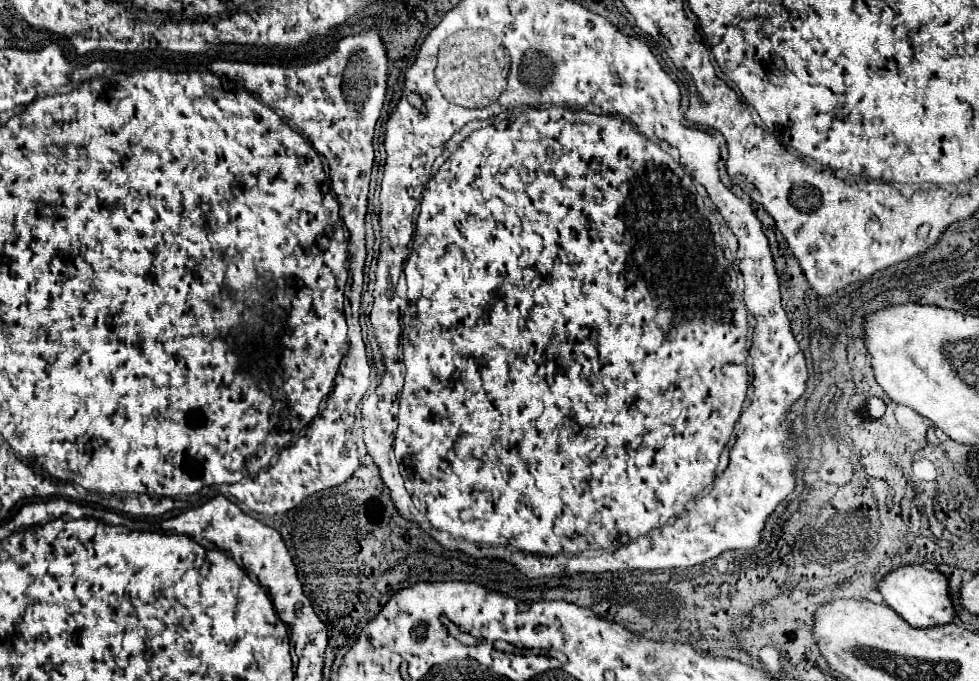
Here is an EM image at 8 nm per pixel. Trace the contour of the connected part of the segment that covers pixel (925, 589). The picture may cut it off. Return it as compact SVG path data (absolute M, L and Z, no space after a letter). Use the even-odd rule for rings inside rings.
M904 564L892 572L888 572L884 578L876 582L876 592L882 594L884 602L892 606L892 610L902 616L910 626L938 626L938 624L948 624L954 620L954 608L948 596L948 580L944 574L938 570L928 570L922 564Z

